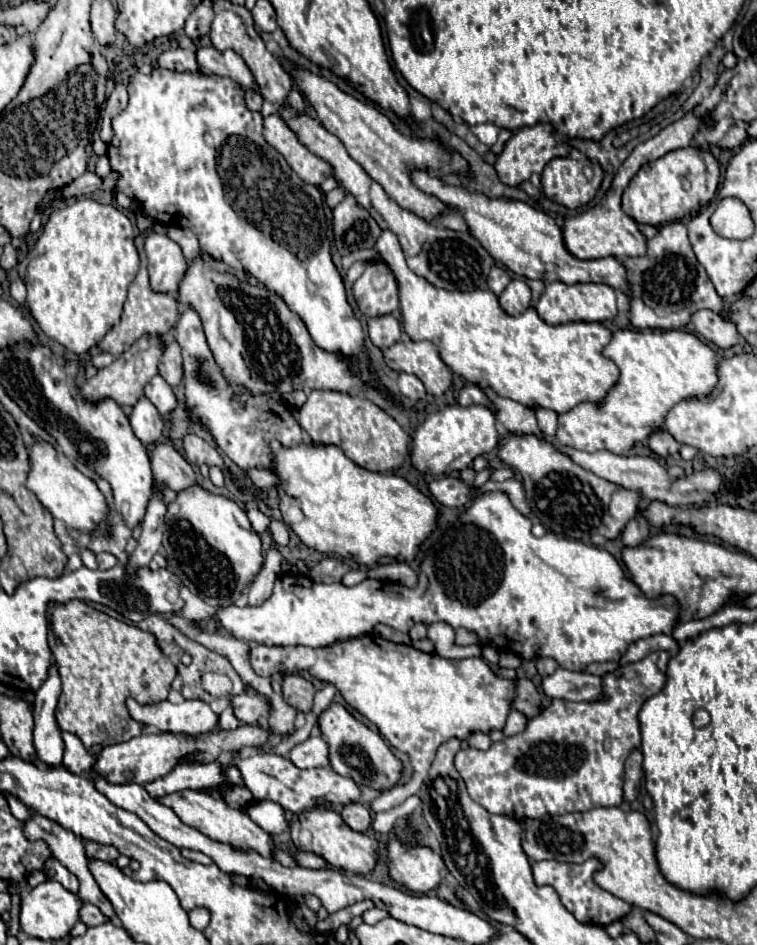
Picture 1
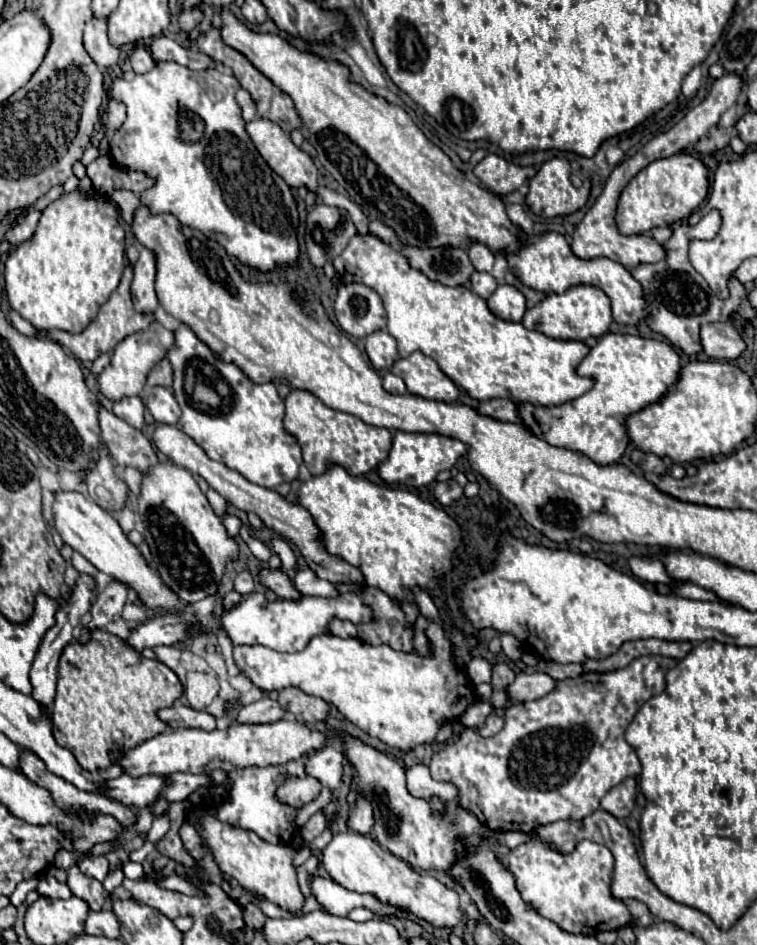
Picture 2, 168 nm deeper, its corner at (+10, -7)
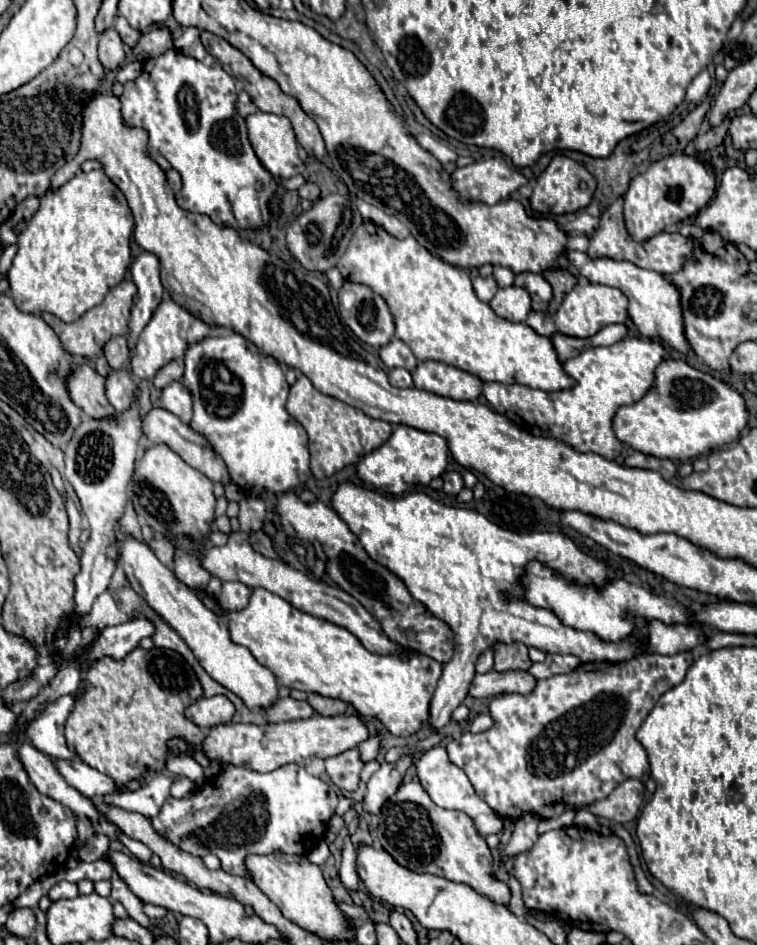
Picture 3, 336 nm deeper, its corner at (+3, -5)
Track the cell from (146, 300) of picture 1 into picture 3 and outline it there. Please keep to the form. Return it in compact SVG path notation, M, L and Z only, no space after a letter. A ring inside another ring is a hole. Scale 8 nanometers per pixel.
M125 280L121 284L117 284L115 288L109 290L109 294L105 296L105 300L101 304L97 304L95 308L91 308L89 312L85 312L81 318L77 318L75 322L63 322L57 316L43 312L41 318L55 330L57 338L61 340L61 346L67 354L75 354L75 356L83 356L83 358L95 358L103 352L103 346L109 338L113 336L127 336L129 328L127 328L127 320L129 320L129 310L133 304L133 296L135 296L137 288L131 280Z

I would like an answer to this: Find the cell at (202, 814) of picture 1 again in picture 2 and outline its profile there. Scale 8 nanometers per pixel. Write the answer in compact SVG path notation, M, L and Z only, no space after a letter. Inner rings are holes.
M202 810L202 814L198 816L196 828L202 836L204 846L212 852L212 858L218 864L220 872L232 876L234 880L238 880L240 886L244 886L256 894L262 894L266 900L278 904L284 910L298 912L302 908L304 896L300 892L300 886L296 880L296 870L292 866L292 856L296 854L296 850L290 850L288 846L282 846L282 844L270 844L270 842L258 838L258 834L252 830L224 824L218 818L214 818L212 814L208 814L206 810Z

